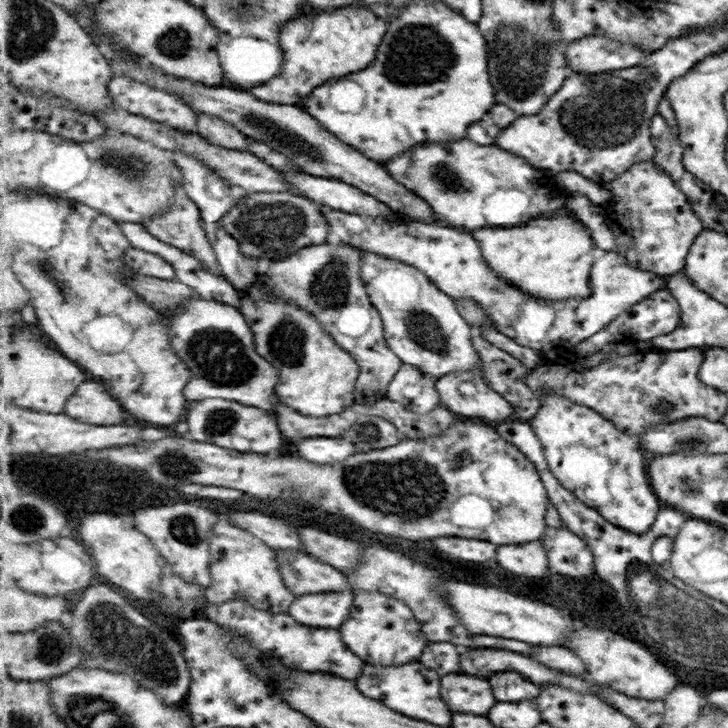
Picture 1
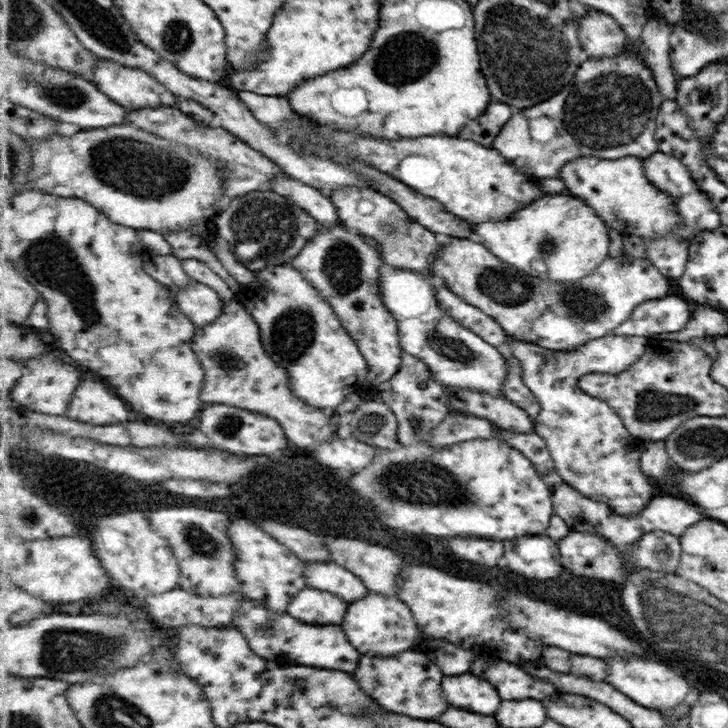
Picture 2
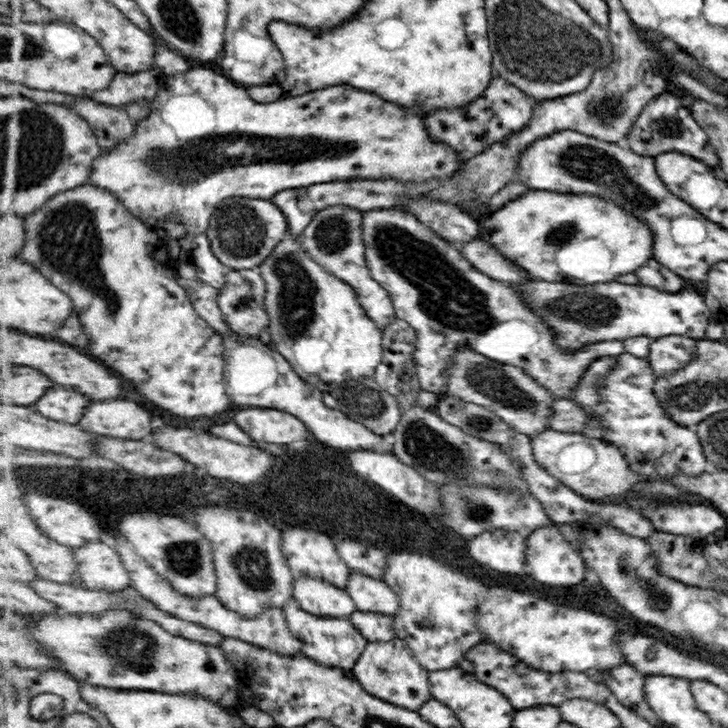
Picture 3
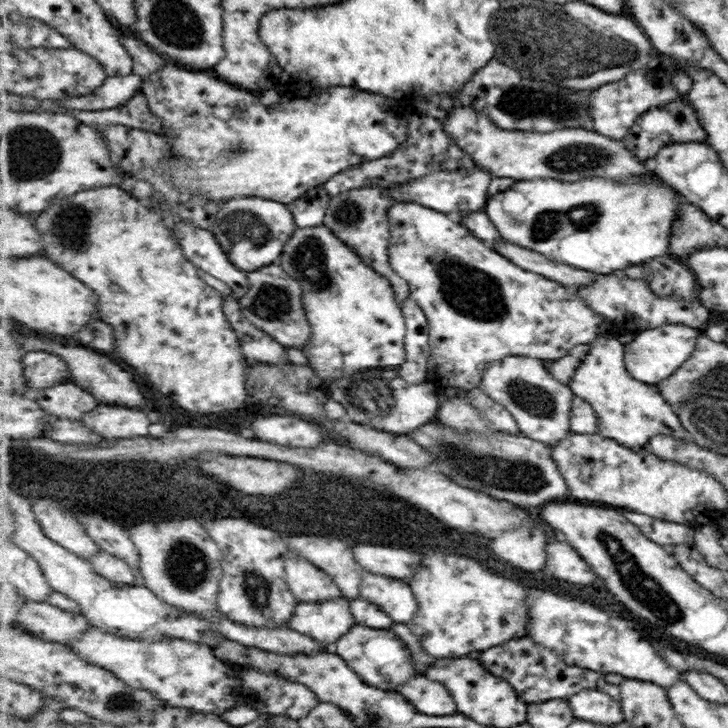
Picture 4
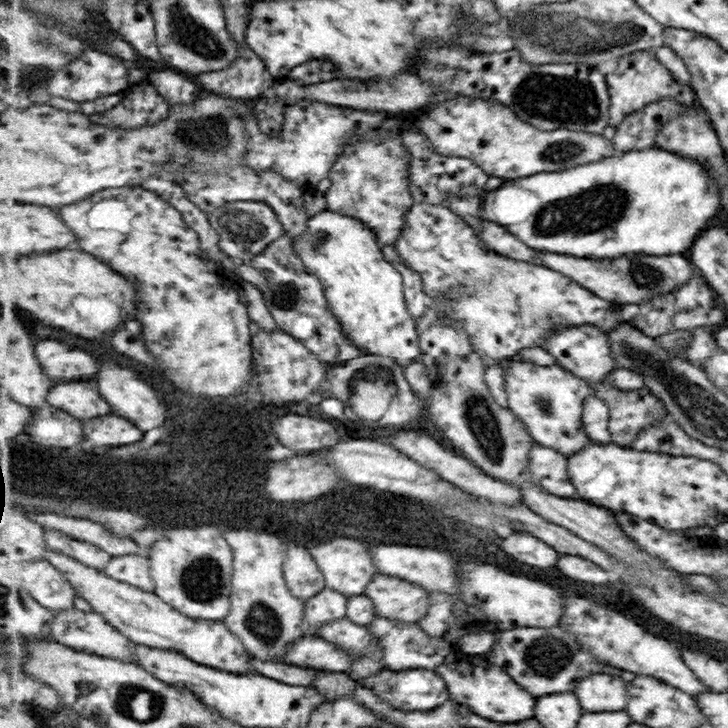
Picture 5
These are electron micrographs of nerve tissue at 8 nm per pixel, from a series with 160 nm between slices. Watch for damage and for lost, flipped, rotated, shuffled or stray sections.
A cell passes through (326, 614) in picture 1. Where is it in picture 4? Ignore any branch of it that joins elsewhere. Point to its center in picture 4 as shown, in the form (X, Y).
(311, 585)

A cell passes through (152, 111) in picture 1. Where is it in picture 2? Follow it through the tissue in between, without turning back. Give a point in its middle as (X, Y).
(133, 88)

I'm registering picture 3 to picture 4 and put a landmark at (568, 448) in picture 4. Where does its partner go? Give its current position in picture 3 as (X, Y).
(569, 450)

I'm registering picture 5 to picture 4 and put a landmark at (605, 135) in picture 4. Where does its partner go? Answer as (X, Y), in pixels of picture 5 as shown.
(609, 124)

